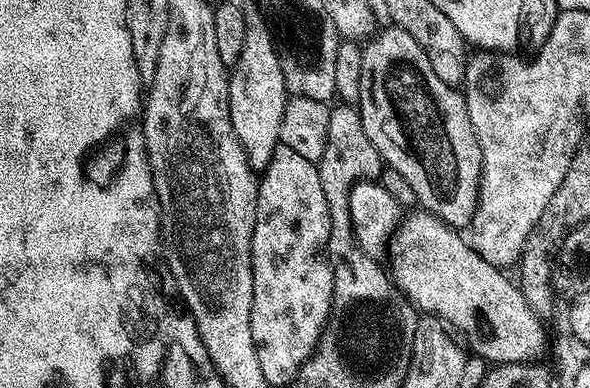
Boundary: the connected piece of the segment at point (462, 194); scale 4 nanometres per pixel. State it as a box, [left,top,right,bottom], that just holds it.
[356,25,481,228]

